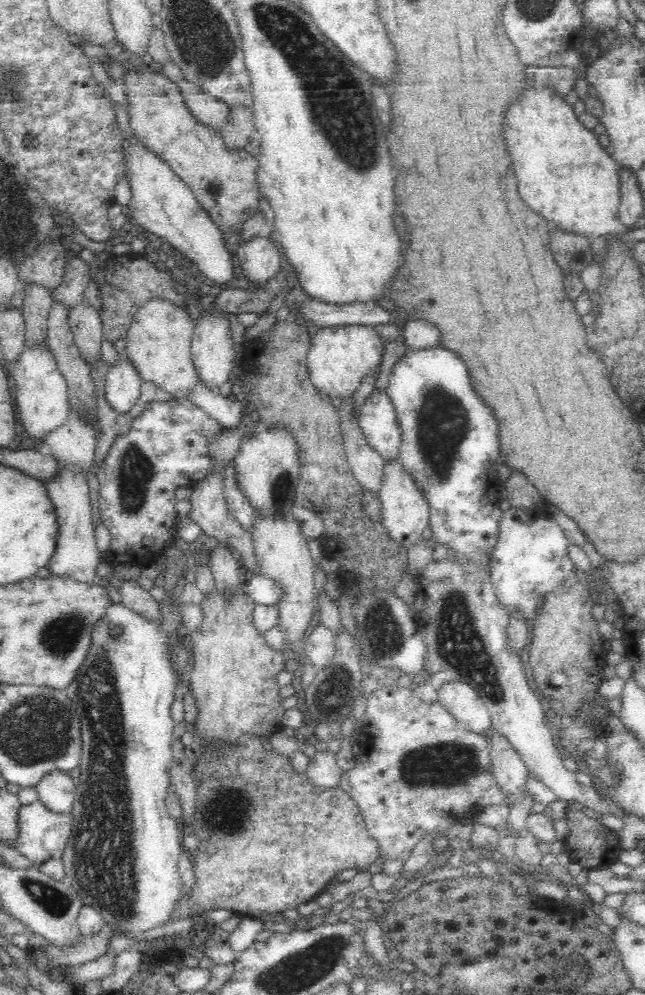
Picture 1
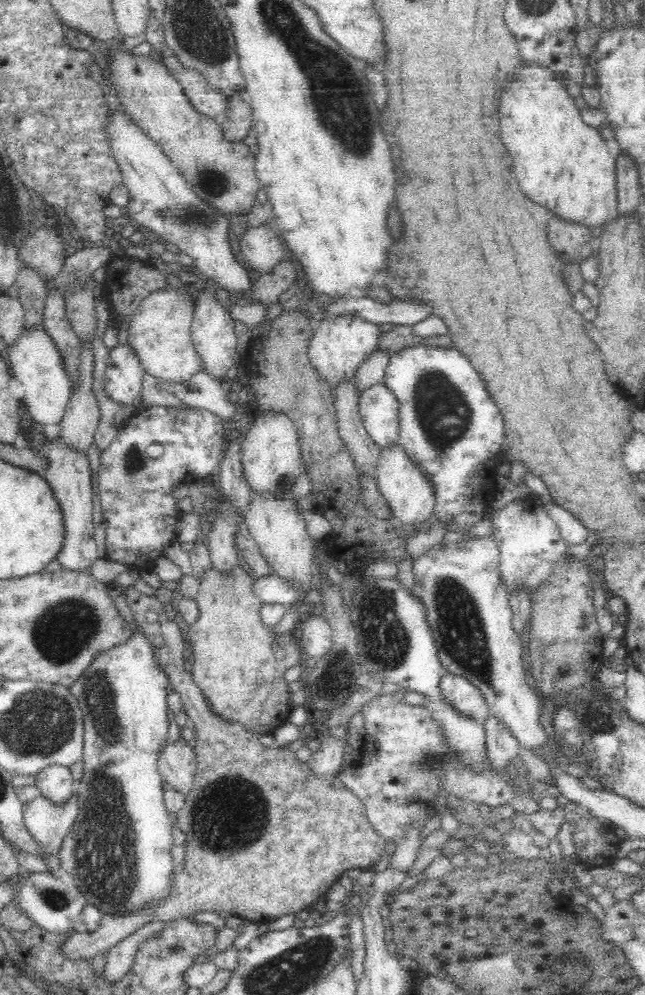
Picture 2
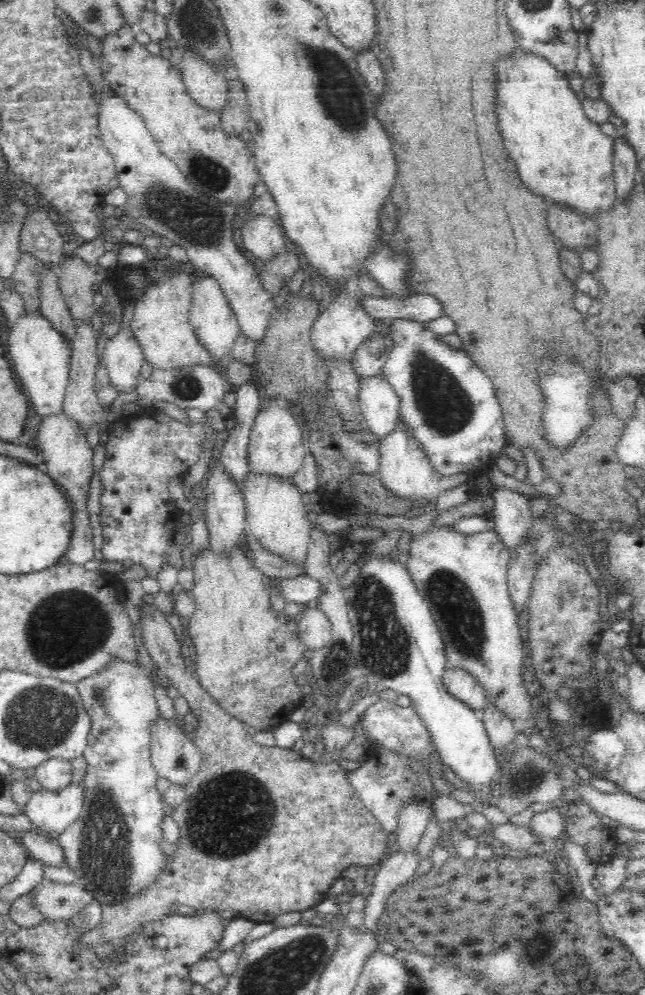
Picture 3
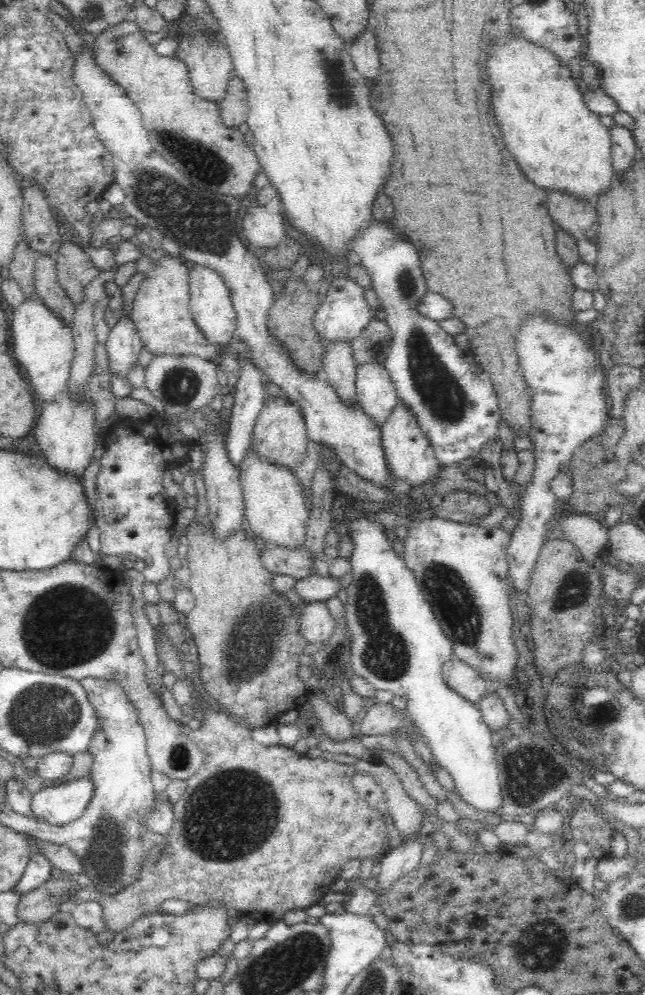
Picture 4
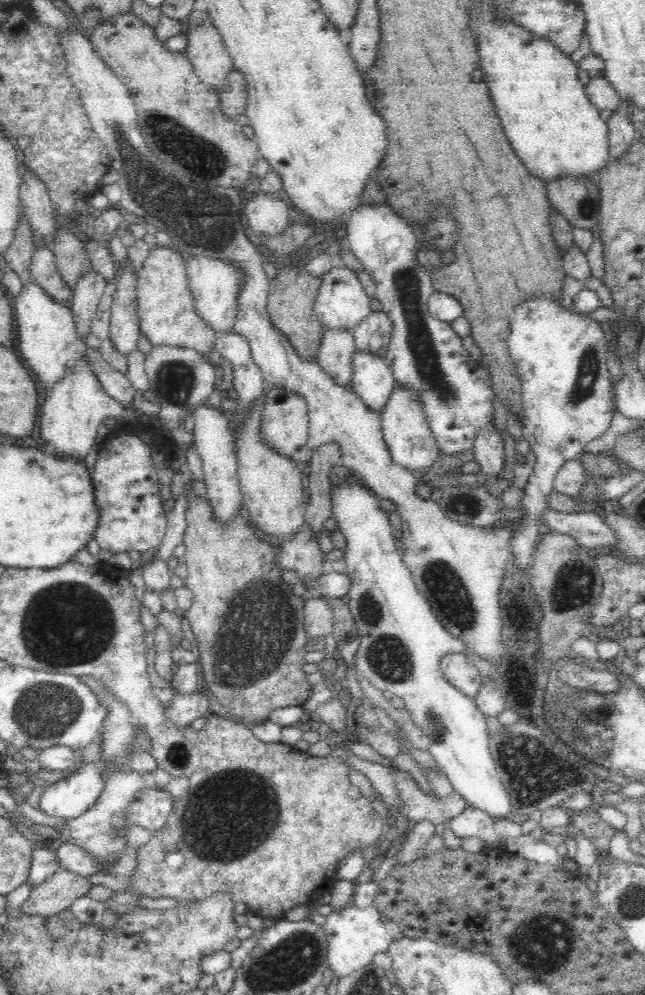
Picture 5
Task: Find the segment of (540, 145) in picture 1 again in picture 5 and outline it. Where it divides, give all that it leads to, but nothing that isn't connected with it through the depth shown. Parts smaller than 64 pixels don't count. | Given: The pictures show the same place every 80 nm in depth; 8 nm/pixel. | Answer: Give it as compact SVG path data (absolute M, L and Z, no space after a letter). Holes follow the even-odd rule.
M495 10L474 12L472 30L478 34L478 52L480 66L486 72L490 96L494 98L494 108L502 120L506 138L510 146L524 162L526 170L534 178L545 184L554 179L590 179L597 181L599 172L611 162L607 123L600 117L600 111L594 107L585 94L585 86L578 80L578 66L569 56L563 54L552 42L539 40L522 26L511 22L509 18L501 20Z

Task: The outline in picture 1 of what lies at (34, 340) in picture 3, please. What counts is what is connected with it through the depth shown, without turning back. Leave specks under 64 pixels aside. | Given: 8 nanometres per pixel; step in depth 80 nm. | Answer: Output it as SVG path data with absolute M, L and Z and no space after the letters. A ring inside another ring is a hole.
M40 343L31 347L26 345L18 360L11 366L11 374L13 375L14 382L16 382L16 386L18 386L18 394L16 394L16 398L13 398L13 402L16 404L16 408L18 408L18 414L20 414L24 431L35 442L37 447L36 442L43 442L44 436L60 428L68 420L68 387L66 379L58 371L54 355L52 355L52 351L48 348L47 343Z

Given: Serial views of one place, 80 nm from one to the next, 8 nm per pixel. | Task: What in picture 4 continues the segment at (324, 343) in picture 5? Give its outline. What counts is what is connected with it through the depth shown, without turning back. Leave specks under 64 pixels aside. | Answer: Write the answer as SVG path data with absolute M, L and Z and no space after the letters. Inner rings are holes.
M344 341L330 343L323 356L322 371L326 383L330 384L340 401L355 405L357 400L356 363L352 358L352 347Z

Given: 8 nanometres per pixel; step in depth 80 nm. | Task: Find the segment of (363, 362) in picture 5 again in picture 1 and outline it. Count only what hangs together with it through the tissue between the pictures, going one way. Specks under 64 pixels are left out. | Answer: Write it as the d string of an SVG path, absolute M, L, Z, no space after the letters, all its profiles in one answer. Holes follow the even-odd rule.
M386 390L372 391L360 410L358 421L366 443L384 459L384 464L397 460L401 430Z

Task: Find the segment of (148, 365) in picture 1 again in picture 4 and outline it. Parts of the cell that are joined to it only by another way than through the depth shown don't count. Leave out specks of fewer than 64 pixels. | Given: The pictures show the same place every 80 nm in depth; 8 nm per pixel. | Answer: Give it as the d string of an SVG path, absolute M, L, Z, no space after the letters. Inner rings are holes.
M150 252L156 265L137 288L129 316L144 348L154 357L198 356L207 361L212 360L218 350L207 342L190 315L189 264L186 259L172 257L164 252Z

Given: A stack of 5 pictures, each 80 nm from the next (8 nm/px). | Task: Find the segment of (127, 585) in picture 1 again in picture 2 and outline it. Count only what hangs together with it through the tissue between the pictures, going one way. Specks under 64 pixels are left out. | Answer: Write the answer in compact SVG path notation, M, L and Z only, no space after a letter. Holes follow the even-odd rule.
M133 584L123 586L122 592L125 594L127 606L132 612L135 622L140 625L142 633L144 633L144 635L150 639L150 643L155 646L153 648L153 653L159 667L168 675L169 684L172 688L174 688L175 692L178 692L181 696L183 710L185 711L187 718L194 722L193 747L198 761L194 777L194 788L192 788L192 793L189 794L184 806L181 808L181 811L174 817L174 821L180 827L180 830L187 836L187 841L185 842L185 867L181 870L174 868L173 887L171 888L169 895L159 905L146 907L145 909L132 911L131 913L123 915L104 915L100 926L94 932L70 935L66 940L64 940L64 942L62 942L62 944L60 944L58 951L60 951L60 953L68 959L92 960L98 955L106 955L115 944L118 944L121 940L130 936L134 930L142 928L142 926L148 924L149 922L154 920L163 920L167 923L168 921L173 920L193 920L194 915L197 912L220 913L225 911L227 914L231 913L232 915L237 915L238 917L247 919L248 921L267 923L270 919L276 919L283 914L294 915L300 910L305 910L305 907L310 906L310 904L322 900L325 897L327 890L338 881L340 875L346 873L351 868L361 870L369 869L375 862L378 862L378 860L380 860L380 856L383 855L383 851L385 850L384 847L387 842L380 835L378 835L372 827L370 827L368 817L365 815L365 810L362 806L362 801L360 801L354 793L346 789L346 786L338 780L338 775L334 777L334 780L321 780L320 777L312 775L312 771L310 771L310 767L307 764L300 763L300 761L296 759L296 755L294 755L295 752L278 746L266 748L260 742L257 734L254 734L252 731L249 731L238 723L224 721L224 719L216 717L214 713L210 713L210 711L208 711L208 703L206 703L206 697L200 693L200 689L198 689L198 685L194 682L194 679L189 671L189 667L184 661L184 642L182 634L178 625L176 625L176 621L169 620L168 616L166 616L162 601L159 601L155 595L148 596L146 594L142 594Z

